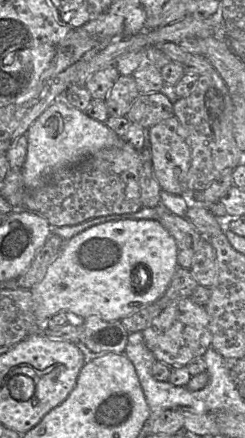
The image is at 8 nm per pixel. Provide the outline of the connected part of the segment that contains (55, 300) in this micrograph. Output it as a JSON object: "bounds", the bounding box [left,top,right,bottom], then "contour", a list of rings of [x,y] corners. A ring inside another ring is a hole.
{"bounds":[30,220,178,333],"contour":[[[157,220],[111,221],[90,227],[65,242],[43,279],[30,289],[40,333],[49,329],[48,319],[59,312],[121,321],[159,300],[178,268],[176,242]],[[143,269],[149,280],[138,286],[135,275],[146,275]]]}

